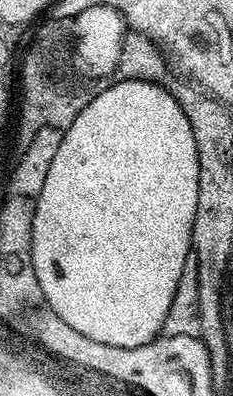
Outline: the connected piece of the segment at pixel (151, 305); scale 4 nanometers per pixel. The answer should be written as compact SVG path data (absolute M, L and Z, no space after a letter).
M116 79L115 84L108 83L103 91L98 92L93 98L93 102L89 102L89 106L85 106L81 110L81 114L77 114L77 118L63 132L61 138L61 146L54 156L52 164L49 165L49 174L45 178L45 186L41 186L39 195L34 197L35 213L33 214L33 230L31 231L31 260L32 268L36 274L37 282L43 283L43 294L47 301L47 307L50 308L54 319L60 319L62 322L68 323L78 333L83 334L85 338L91 338L96 342L108 343L109 346L117 347L140 347L149 343L160 335L165 320L165 314L169 312L169 306L173 302L173 294L177 290L177 282L181 278L181 270L185 266L185 258L192 255L191 251L191 231L193 230L193 218L197 214L197 190L199 189L199 159L197 158L197 142L193 138L193 130L189 126L189 118L185 114L182 103L178 99L175 100L162 87L159 82L150 80L120 80Z

